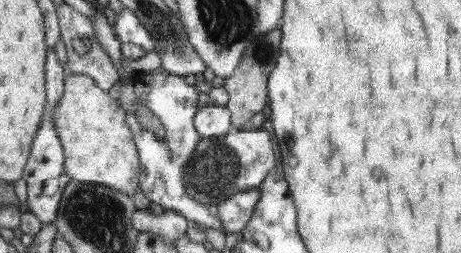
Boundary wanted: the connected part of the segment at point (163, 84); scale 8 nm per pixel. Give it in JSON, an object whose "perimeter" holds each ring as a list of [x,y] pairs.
{"perimeter":[[[162,67],[152,73],[135,75],[136,96],[144,108],[149,109],[164,125],[164,139],[160,141],[154,133],[142,128],[134,112],[128,113],[128,125],[134,132],[134,143],[140,160],[139,189],[150,197],[150,201],[158,203],[164,210],[174,210],[186,217],[189,222],[202,228],[212,227],[226,235],[220,218],[208,210],[208,205],[201,204],[186,193],[184,169],[202,137],[194,125],[194,117],[199,113],[197,107],[199,92],[184,78],[178,74],[171,74]]]}

